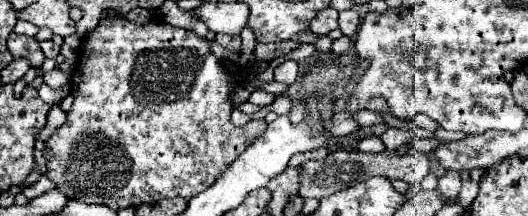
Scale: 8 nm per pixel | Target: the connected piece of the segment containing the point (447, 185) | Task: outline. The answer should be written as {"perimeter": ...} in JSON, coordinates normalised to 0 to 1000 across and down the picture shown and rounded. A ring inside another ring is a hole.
{"perimeter":[[[845,792],[833,829],[830,829],[830,884],[837,912],[858,926],[866,917],[871,894],[871,801],[860,801],[860,792]]]}

